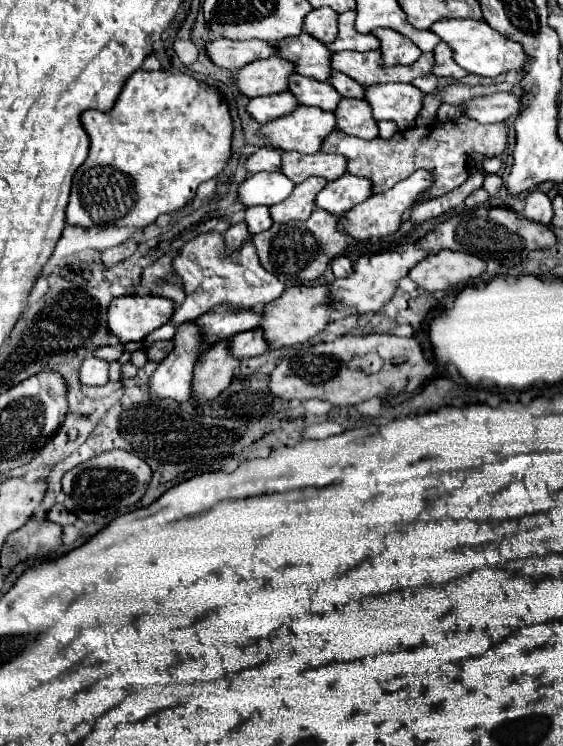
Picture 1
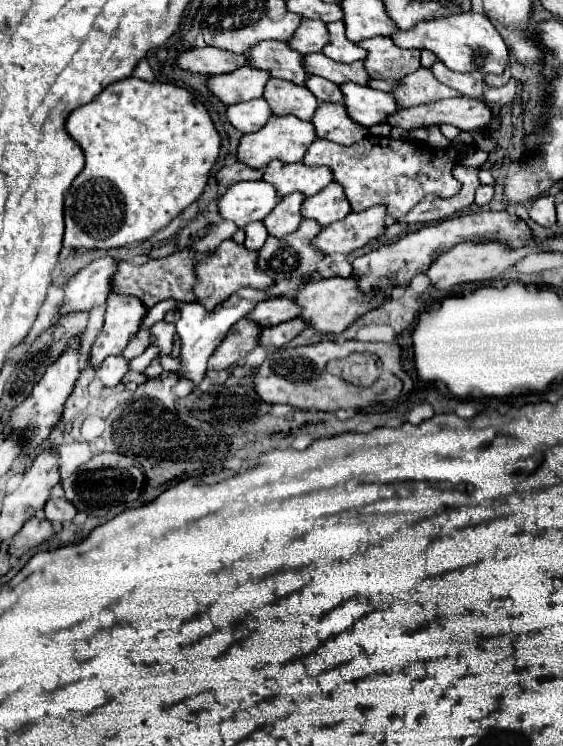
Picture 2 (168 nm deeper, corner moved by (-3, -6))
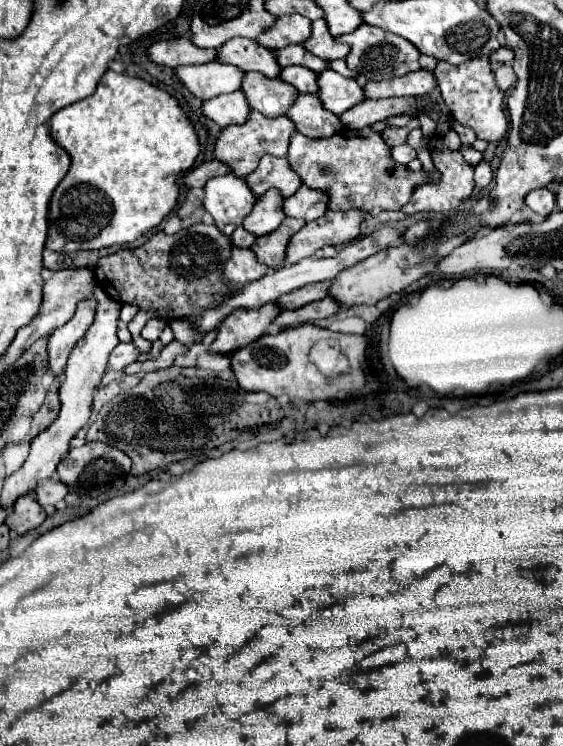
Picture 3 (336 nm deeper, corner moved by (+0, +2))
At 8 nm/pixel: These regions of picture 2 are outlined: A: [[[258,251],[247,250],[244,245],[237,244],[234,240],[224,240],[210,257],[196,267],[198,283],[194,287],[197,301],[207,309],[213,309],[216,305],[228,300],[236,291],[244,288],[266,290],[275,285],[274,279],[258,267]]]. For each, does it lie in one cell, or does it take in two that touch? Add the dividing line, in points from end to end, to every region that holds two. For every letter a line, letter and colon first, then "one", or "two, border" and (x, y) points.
A: one

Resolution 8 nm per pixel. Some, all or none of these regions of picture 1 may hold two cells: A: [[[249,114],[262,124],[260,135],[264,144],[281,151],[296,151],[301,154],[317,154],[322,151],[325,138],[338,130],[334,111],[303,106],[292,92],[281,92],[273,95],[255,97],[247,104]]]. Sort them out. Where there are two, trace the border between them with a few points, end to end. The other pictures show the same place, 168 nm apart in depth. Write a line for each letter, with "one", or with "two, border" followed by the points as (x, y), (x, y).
A: two, border (302, 105), (299, 105), (287, 115), (282, 115), (262, 124)

